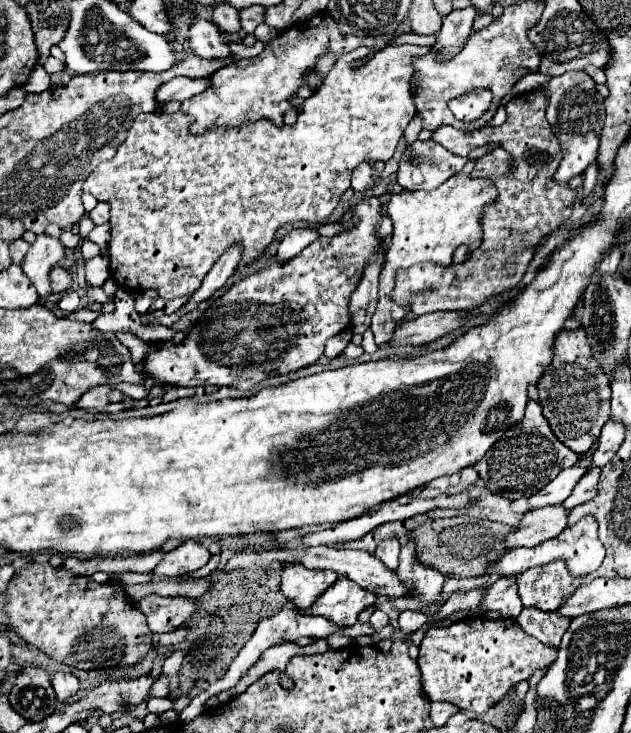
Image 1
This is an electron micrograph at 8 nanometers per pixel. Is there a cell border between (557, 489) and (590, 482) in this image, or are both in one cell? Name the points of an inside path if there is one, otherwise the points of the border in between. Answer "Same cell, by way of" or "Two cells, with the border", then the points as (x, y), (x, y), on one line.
Two cells, with the border (561, 504), (565, 499), (569, 498), (577, 483), (584, 478), (588, 471)

